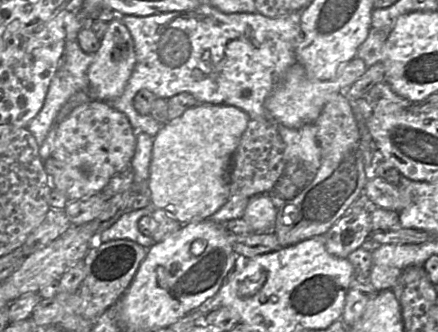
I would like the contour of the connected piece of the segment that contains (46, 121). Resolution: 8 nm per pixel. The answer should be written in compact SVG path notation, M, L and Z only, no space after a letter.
M67 41L59 67L50 83L43 107L27 129L40 146L69 99L81 91L89 91L88 69L94 54L85 53L79 43Z

